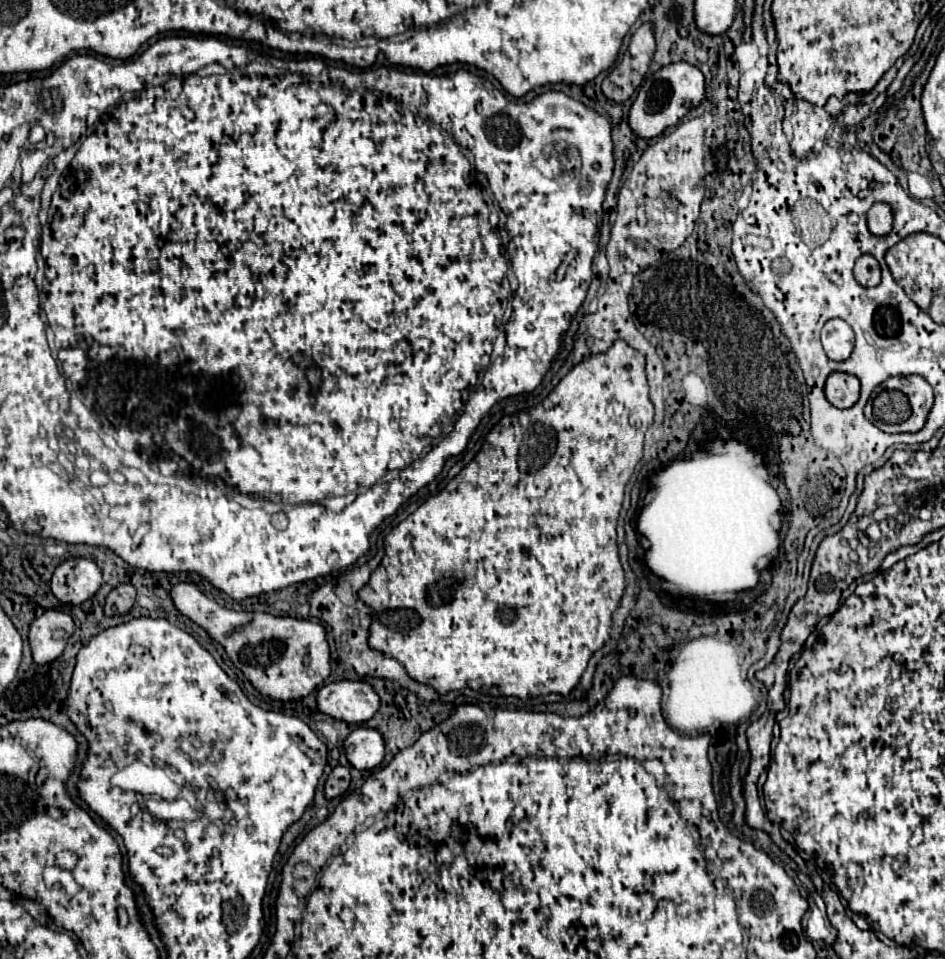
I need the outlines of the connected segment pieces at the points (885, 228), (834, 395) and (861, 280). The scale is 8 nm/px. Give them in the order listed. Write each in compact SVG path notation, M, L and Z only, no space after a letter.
M874 204L868 210L868 230L874 236L888 236L892 232L892 208L888 204Z
M834 372L826 380L826 398L836 408L850 408L860 398L860 380L852 374Z
M860 256L854 266L854 278L864 288L874 288L880 284L880 266L874 256Z

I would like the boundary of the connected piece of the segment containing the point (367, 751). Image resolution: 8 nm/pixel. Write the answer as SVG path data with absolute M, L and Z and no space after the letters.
M356 728L344 740L344 750L356 770L372 770L380 766L384 758L384 740L378 730Z

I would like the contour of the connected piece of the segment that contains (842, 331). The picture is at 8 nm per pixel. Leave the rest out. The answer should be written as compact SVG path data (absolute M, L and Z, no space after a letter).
M840 318L828 320L822 328L822 346L830 360L846 360L854 352L854 330Z

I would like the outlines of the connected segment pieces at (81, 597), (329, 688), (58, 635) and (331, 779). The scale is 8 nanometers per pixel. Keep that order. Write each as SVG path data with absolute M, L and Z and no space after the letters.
M70 558L62 562L50 582L52 594L64 602L78 606L92 598L102 584L100 568L88 558Z
M330 682L318 690L318 710L348 724L368 722L380 706L378 694L366 682Z
M46 610L40 618L30 624L28 640L32 648L32 658L36 664L54 662L74 632L74 622L68 614L60 610Z
M336 766L332 774L326 780L326 800L332 800L336 796L342 796L350 786L350 772L344 766Z

